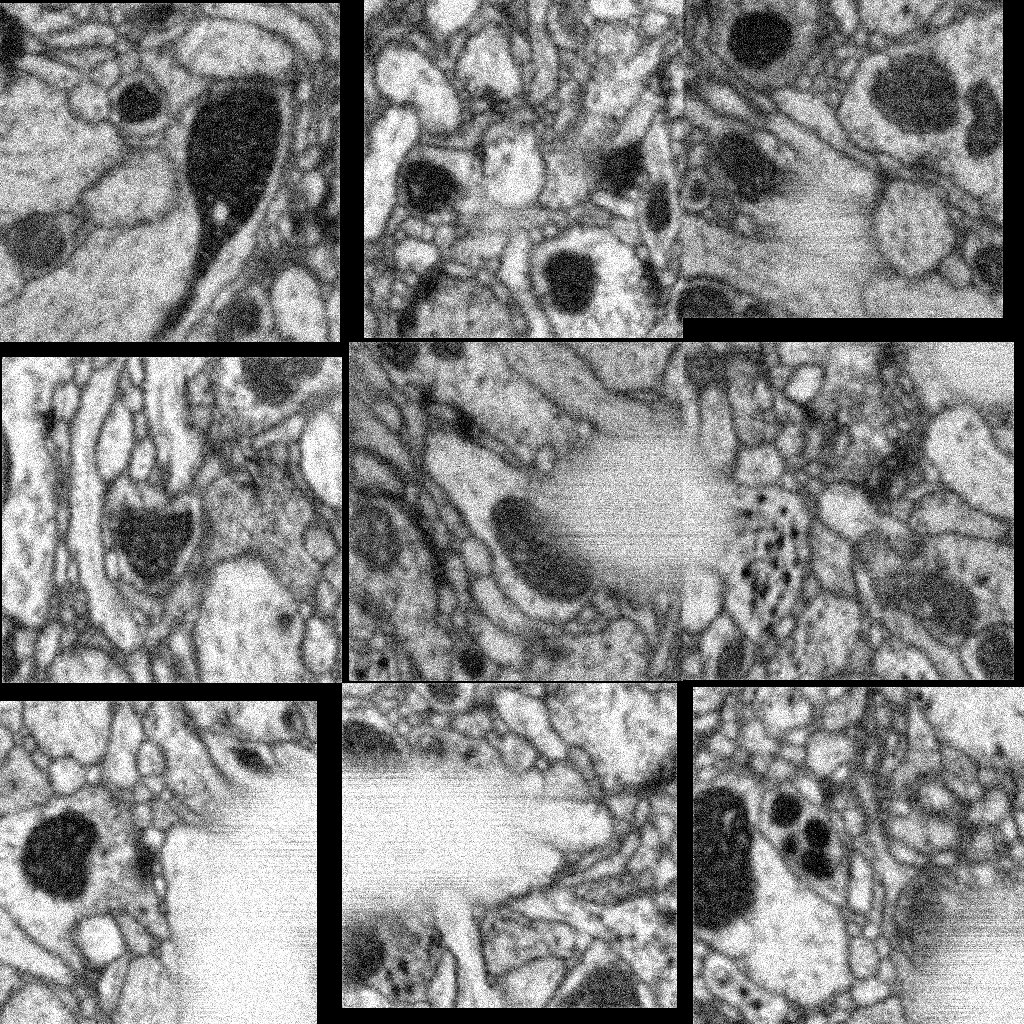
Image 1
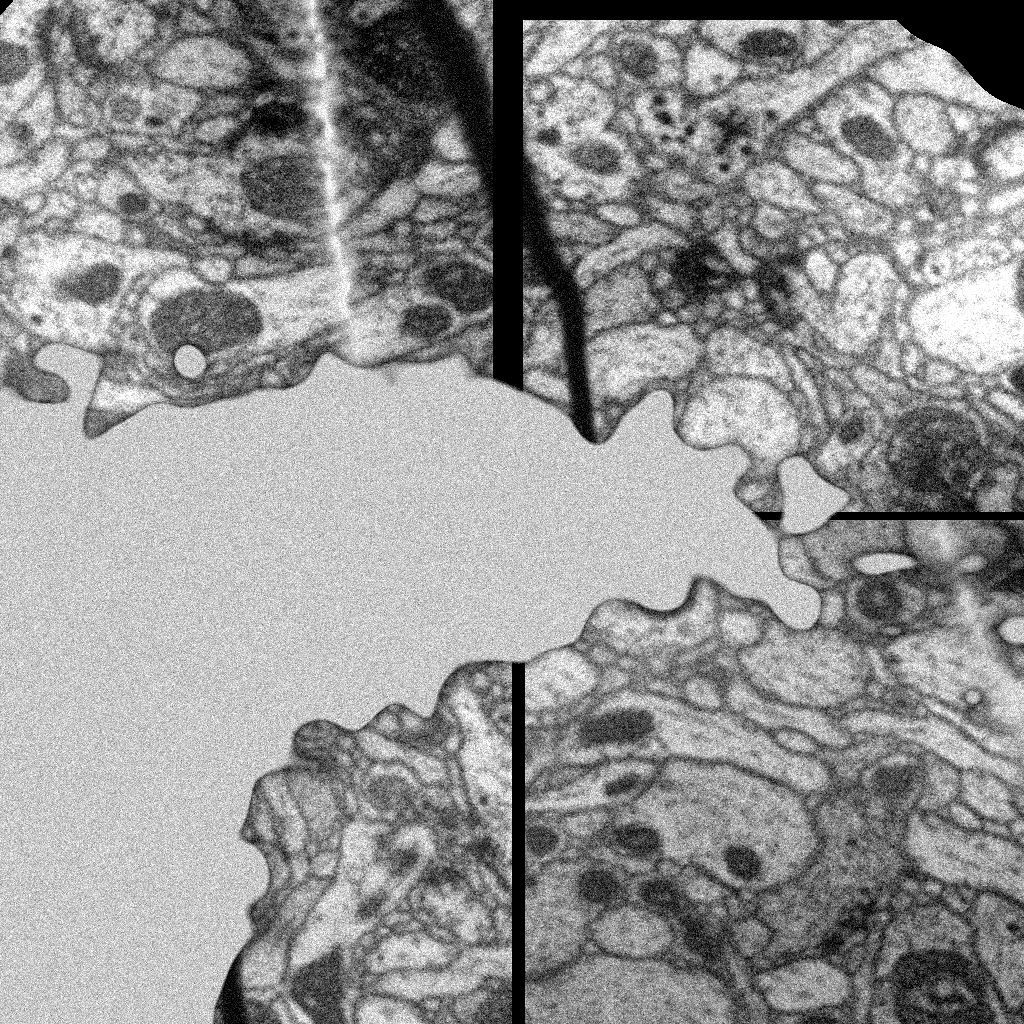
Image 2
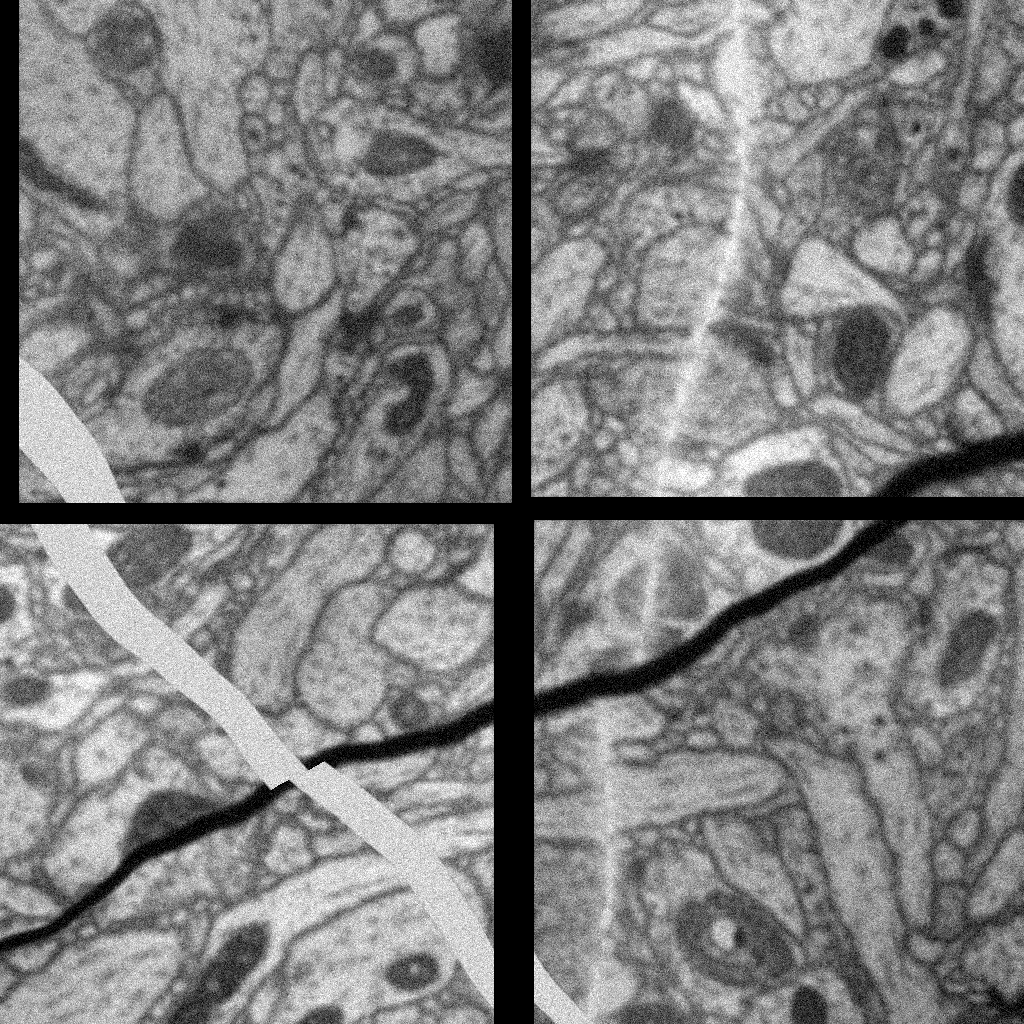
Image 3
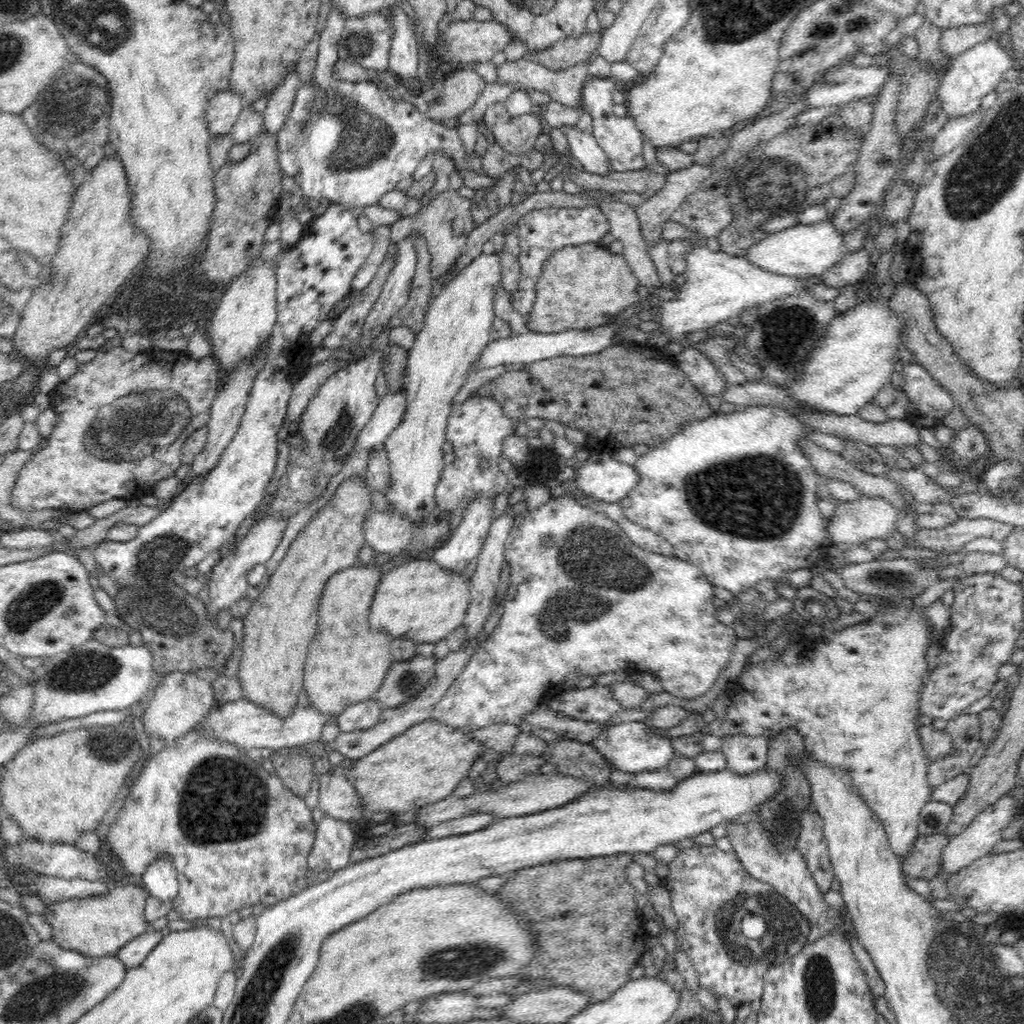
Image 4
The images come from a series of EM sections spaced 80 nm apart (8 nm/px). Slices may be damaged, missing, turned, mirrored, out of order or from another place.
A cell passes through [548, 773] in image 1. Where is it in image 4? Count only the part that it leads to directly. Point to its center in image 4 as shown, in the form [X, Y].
[924, 860]

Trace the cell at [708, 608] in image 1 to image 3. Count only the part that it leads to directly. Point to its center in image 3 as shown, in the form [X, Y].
[436, 35]

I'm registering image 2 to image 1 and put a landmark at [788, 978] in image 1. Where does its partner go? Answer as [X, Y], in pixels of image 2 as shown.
[954, 298]

